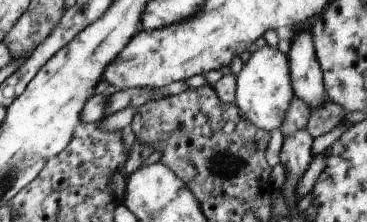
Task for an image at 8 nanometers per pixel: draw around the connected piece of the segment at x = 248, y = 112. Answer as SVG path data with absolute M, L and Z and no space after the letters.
M270 45L256 49L256 52L247 60L244 68L235 76L237 80L235 103L240 114L250 120L256 128L270 133L282 126L295 95L292 76L290 76L290 64L287 56L278 47L272 48Z

